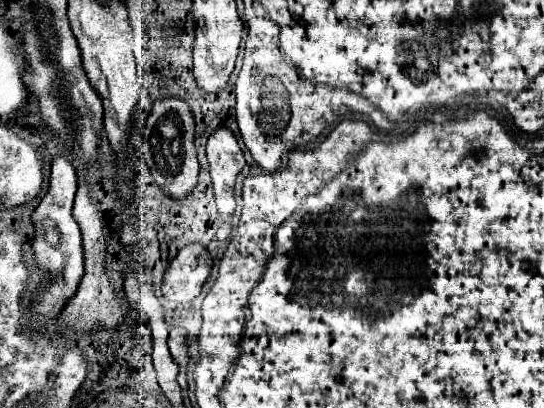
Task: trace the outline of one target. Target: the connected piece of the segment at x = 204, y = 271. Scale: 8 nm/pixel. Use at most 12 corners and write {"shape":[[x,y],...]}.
{"shape":[[192,244],[170,262],[162,296],[194,300],[210,276],[212,256]]}

